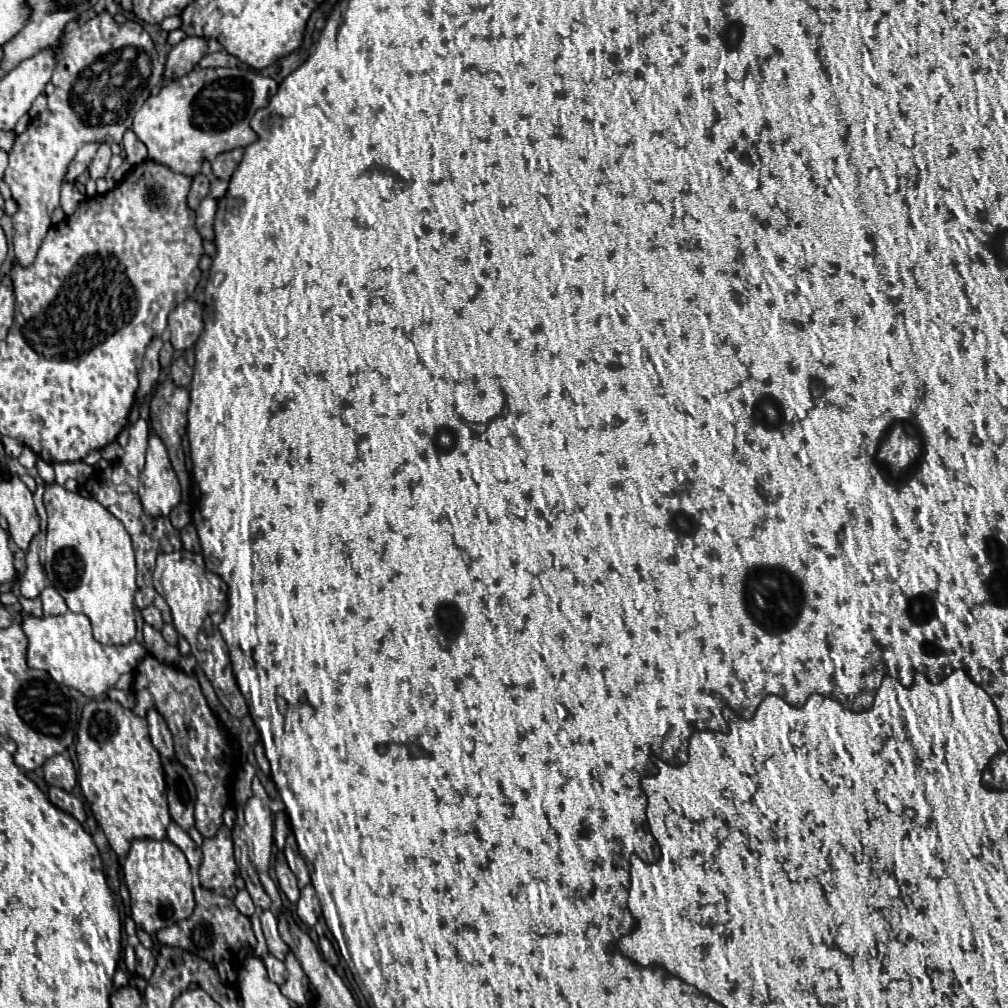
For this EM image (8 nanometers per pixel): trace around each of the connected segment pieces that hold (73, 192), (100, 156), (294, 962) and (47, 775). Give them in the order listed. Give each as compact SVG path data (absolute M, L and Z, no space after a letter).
M64 183L62 185L62 193L60 193L60 207L64 211L64 215L72 215L76 211L76 207L84 201L84 195L72 185L72 183Z
M102 143L102 145L98 147L94 159L92 159L92 165L90 165L90 177L92 177L94 181L106 175L108 165L110 165L110 159L112 159L112 151L110 151L110 147L108 147L106 143Z
M288 953L286 959L284 959L284 965L288 969L288 979L286 983L280 987L280 991L292 999L296 1005L304 1005L306 1003L306 997L304 997L304 985L306 985L306 975L298 963L298 959L294 957L294 953Z
M54 755L44 763L44 779L48 785L72 791L76 785L76 769L70 759Z

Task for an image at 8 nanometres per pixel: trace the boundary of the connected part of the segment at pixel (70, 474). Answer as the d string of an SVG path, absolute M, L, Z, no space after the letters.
M74 461L74 463L56 463L54 465L56 471L56 483L64 485L66 479L76 479L78 483L84 483L94 469L90 465L86 465L84 461Z

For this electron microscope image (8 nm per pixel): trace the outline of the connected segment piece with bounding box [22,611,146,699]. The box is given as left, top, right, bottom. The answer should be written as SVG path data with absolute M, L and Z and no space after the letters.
M64 613L64 615L24 615L22 629L28 637L28 665L32 669L48 671L56 683L72 687L84 693L90 699L104 697L108 689L112 689L122 673L134 671L142 659L146 657L146 647L138 641L130 645L102 645L92 637L90 619L80 613Z

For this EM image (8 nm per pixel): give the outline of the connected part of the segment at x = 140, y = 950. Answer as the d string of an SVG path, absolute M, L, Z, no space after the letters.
M136 945L136 969L138 969L138 973L144 979L150 979L154 965L156 965L156 957L152 955L152 951L146 949L144 945Z

